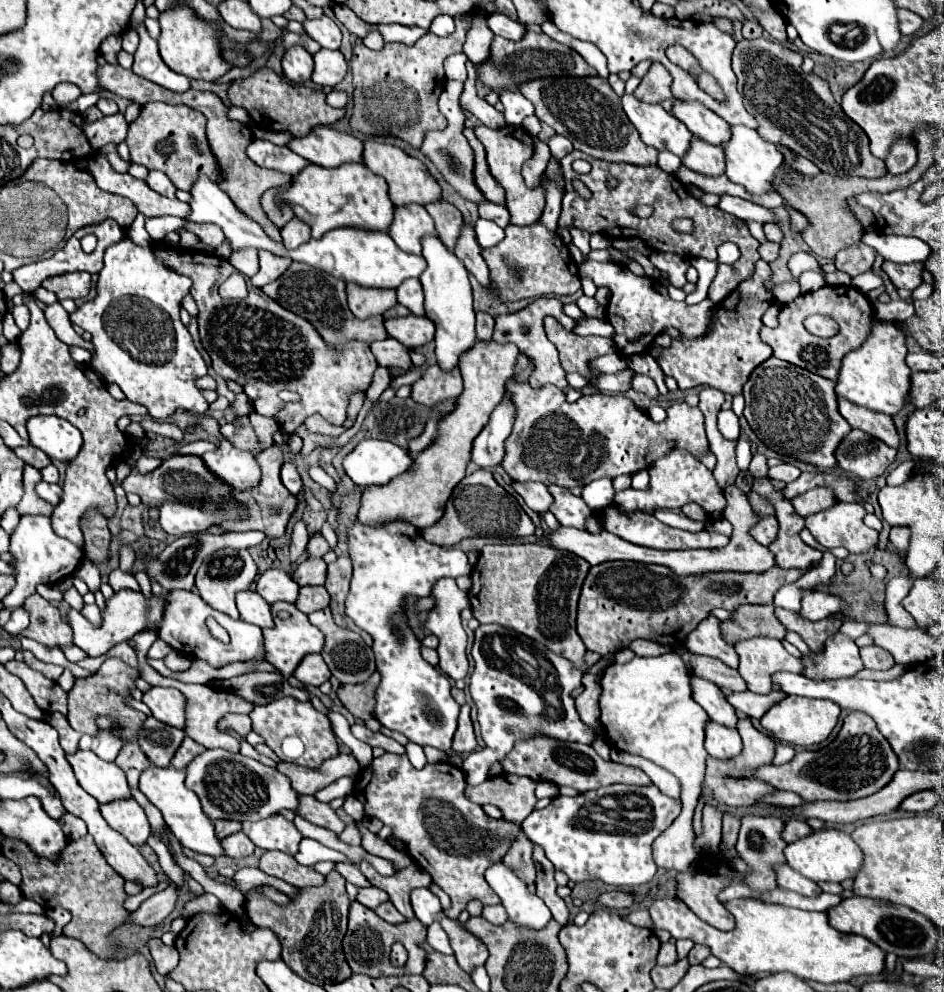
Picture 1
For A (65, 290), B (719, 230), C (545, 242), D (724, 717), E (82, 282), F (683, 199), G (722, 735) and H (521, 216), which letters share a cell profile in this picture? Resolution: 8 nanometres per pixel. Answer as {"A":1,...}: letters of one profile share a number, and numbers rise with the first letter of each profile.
{"A":1,"B":2,"C":3,"D":4,"E":1,"F":2,"G":5,"H":6}

